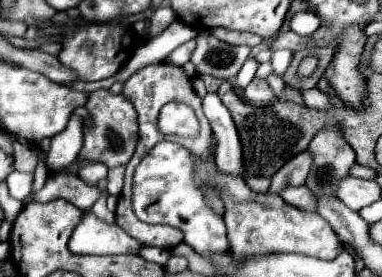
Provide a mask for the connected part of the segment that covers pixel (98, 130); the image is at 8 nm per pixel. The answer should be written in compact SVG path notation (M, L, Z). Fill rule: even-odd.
M99 89L99 91L89 93L89 101L85 107L89 109L93 127L83 131L85 139L83 139L83 149L79 157L101 161L107 167L127 165L137 145L137 113L135 113L133 103L125 95L113 95L107 89Z

